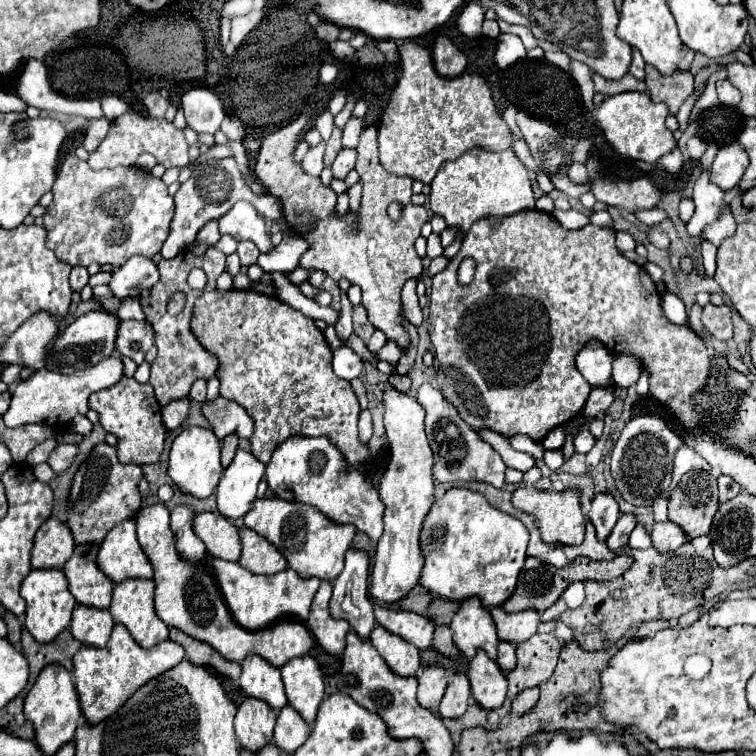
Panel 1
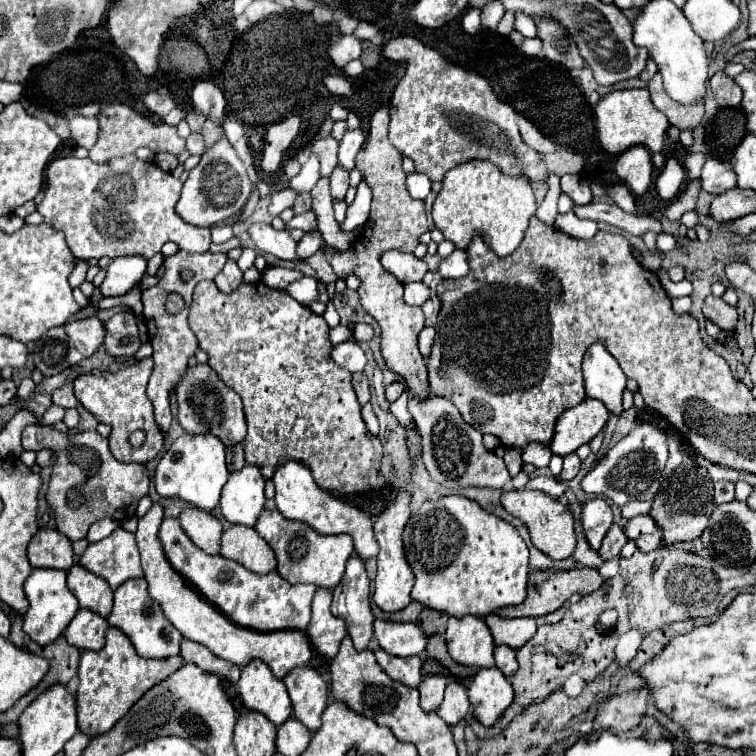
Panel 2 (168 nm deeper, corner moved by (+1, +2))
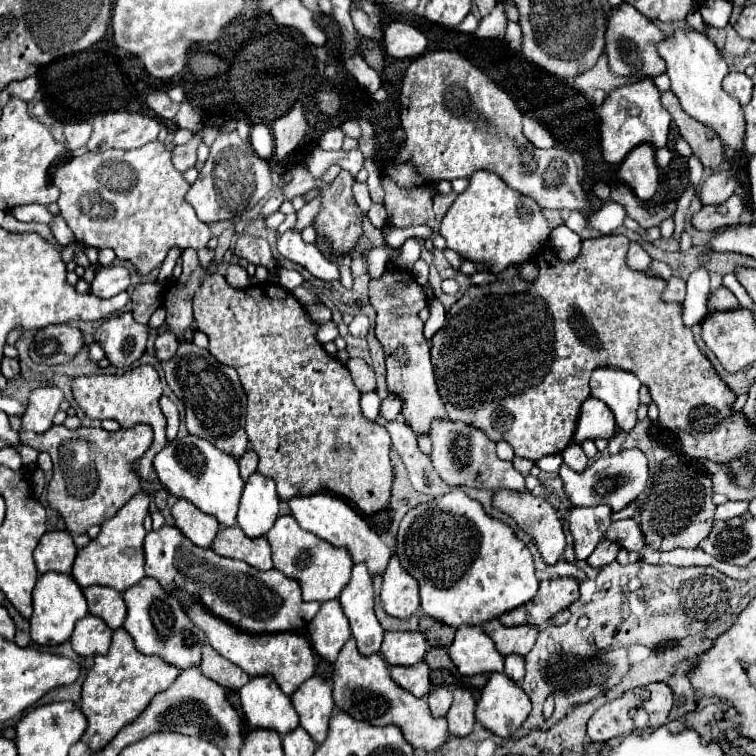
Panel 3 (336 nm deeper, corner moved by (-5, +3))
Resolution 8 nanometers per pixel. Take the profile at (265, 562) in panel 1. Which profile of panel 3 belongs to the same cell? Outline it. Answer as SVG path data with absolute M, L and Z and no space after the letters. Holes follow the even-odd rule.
M239 526L223 528L215 536L211 548L221 556L243 560L257 570L271 570L273 568L271 548L269 548L267 538L261 536L257 540L253 540L253 538L245 536L245 532Z

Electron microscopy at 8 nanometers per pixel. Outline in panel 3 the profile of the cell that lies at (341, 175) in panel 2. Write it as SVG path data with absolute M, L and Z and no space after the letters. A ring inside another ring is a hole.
M345 170L323 190L323 206L315 216L315 230L327 236L333 244L333 254L349 254L361 232L361 214L351 194L353 176Z

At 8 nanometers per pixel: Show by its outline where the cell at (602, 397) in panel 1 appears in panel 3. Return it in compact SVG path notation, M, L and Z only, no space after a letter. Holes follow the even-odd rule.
M587 398L581 404L581 412L577 418L577 428L573 434L573 442L581 444L585 440L609 440L615 434L613 412L609 412L607 404L601 404L597 398Z

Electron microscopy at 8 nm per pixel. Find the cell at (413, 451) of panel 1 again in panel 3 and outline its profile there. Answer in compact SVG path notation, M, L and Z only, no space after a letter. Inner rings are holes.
M395 554L383 572L383 588L381 588L381 602L389 616L395 618L409 618L419 608L419 588L413 576L399 566Z

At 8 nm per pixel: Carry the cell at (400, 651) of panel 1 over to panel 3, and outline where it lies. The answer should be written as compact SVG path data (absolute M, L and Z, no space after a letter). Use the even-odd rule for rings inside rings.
M425 662L413 664L413 668L401 668L401 666L391 666L391 678L405 690L409 690L413 696L423 698L429 694L431 684L429 684L429 666Z

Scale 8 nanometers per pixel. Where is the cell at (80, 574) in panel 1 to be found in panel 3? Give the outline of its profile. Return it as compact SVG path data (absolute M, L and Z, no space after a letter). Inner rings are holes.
M87 586L83 588L83 596L87 598L89 614L99 616L111 630L121 628L127 614L121 592L107 586Z

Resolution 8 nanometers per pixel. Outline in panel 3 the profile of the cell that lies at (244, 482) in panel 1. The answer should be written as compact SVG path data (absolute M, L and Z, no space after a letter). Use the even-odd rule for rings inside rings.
M255 472L245 482L239 500L237 524L249 538L259 538L267 534L277 516L279 516L279 498L275 492L275 482Z

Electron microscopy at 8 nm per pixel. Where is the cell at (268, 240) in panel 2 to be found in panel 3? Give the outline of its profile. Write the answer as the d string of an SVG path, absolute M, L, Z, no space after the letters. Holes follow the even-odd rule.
M287 230L281 236L277 236L277 250L283 258L301 264L307 268L313 276L321 280L339 280L340 272L335 262L327 262L323 254L317 250L315 244L307 244L301 238L301 232Z

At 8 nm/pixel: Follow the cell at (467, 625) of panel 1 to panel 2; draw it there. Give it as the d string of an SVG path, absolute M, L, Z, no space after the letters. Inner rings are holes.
M473 615L463 619L449 617L445 641L455 663L467 667L495 667L495 643L487 625L483 625L483 619Z

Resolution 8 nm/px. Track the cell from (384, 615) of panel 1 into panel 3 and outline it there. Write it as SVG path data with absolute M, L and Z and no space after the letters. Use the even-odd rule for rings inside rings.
M385 632L381 656L391 666L413 666L423 660L427 646L423 632Z

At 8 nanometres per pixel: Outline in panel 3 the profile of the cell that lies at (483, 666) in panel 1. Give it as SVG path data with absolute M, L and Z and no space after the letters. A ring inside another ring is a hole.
M491 672L487 684L481 690L475 718L497 736L511 736L523 724L529 712L531 712L531 702L525 690L519 684L513 684L513 680L509 680L503 672Z

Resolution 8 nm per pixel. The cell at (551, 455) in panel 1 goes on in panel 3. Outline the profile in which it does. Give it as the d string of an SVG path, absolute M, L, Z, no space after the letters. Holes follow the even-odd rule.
M629 448L629 450L621 450L615 456L601 456L599 460L595 460L585 472L577 474L573 472L565 462L559 468L559 476L565 484L565 492L571 498L573 506L599 506L599 504L607 504L611 506L615 512L623 510L629 502L633 502L639 494L645 492L651 474L649 474L649 464L647 464L647 456L639 450L639 448Z

